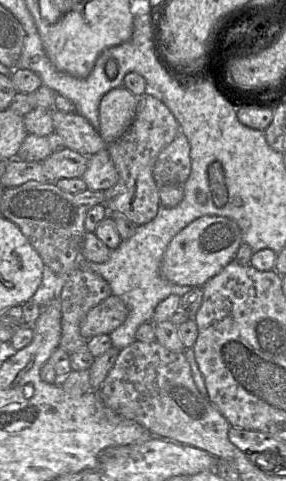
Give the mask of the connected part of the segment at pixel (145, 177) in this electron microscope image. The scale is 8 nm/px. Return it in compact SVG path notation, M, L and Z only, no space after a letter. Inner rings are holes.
M149 94L138 97L138 112L129 129L115 142L108 144L107 150L118 172L117 183L105 190L105 206L109 213L121 213L137 225L143 225L155 218L160 207L159 186L153 178L153 168L161 151L180 132L179 124L162 100Z

